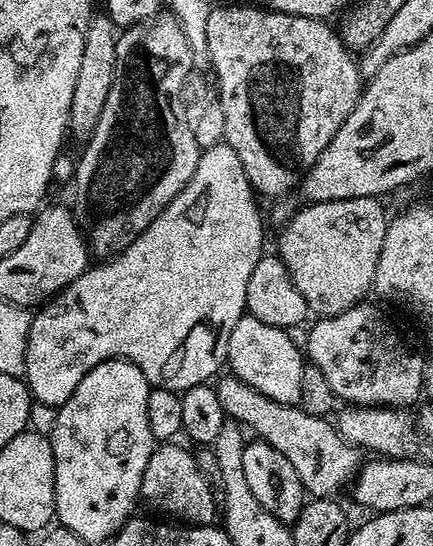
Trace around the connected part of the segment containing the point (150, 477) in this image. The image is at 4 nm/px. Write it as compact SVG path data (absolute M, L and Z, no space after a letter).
M164 442L153 451L150 462L146 462L146 474L142 474L140 500L150 507L165 512L176 522L188 526L208 526L217 519L218 505L214 502L214 494L202 478L202 470L198 470L198 462L191 451L179 448L179 443Z

